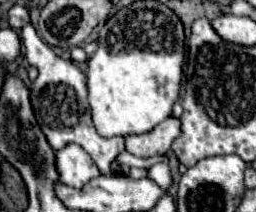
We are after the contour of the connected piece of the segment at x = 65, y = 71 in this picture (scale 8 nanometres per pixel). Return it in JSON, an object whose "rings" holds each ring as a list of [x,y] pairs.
{"rings":[[[28,22],[22,28],[22,42],[26,46],[26,58],[30,66],[38,68],[38,78],[30,82],[28,90],[30,90],[30,104],[34,108],[34,116],[48,144],[54,150],[60,150],[70,142],[80,144],[92,156],[100,174],[112,176],[114,172],[110,170],[110,166],[116,160],[116,156],[124,152],[124,136],[104,138],[94,130],[94,124],[90,118],[90,104],[86,100],[86,74],[82,72],[82,68],[76,62],[64,60],[58,54],[54,54],[54,50],[44,40],[38,38],[32,22]]]}

